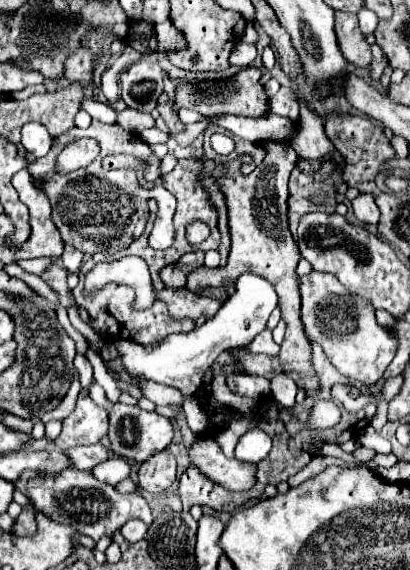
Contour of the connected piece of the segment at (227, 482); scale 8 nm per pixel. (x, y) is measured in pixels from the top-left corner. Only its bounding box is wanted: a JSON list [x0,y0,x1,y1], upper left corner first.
[187,438,255,490]

